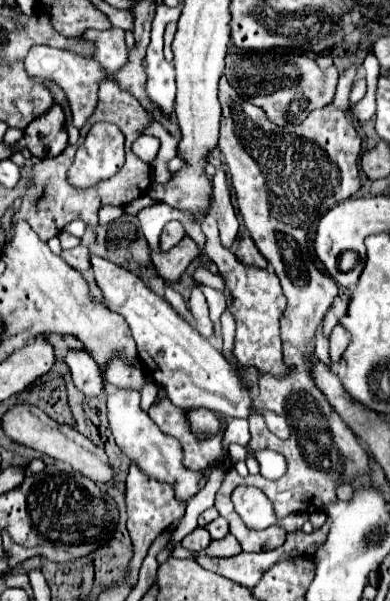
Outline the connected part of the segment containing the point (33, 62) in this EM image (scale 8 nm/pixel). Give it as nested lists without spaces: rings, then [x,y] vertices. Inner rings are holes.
[[[49,45],[31,47],[23,65],[25,65],[25,73],[29,77],[41,79],[41,81],[51,81],[51,83],[55,83],[63,89],[63,93],[69,101],[71,113],[73,113],[73,125],[77,129],[81,129],[83,123],[87,121],[87,117],[93,113],[93,105],[97,103],[97,83],[103,79],[99,65],[91,59],[83,59],[83,57],[77,57],[69,51],[55,49],[55,47],[49,47]],[[81,115],[85,115],[85,117],[81,117]]]

